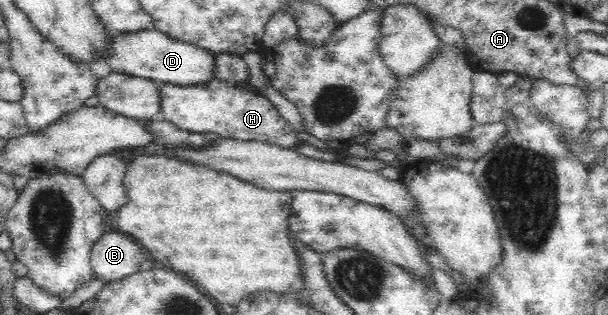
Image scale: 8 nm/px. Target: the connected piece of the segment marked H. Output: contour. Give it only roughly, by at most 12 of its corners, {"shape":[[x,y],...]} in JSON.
{"shape":[[214,78],[160,85],[160,117],[220,140],[297,151],[264,96]]}

